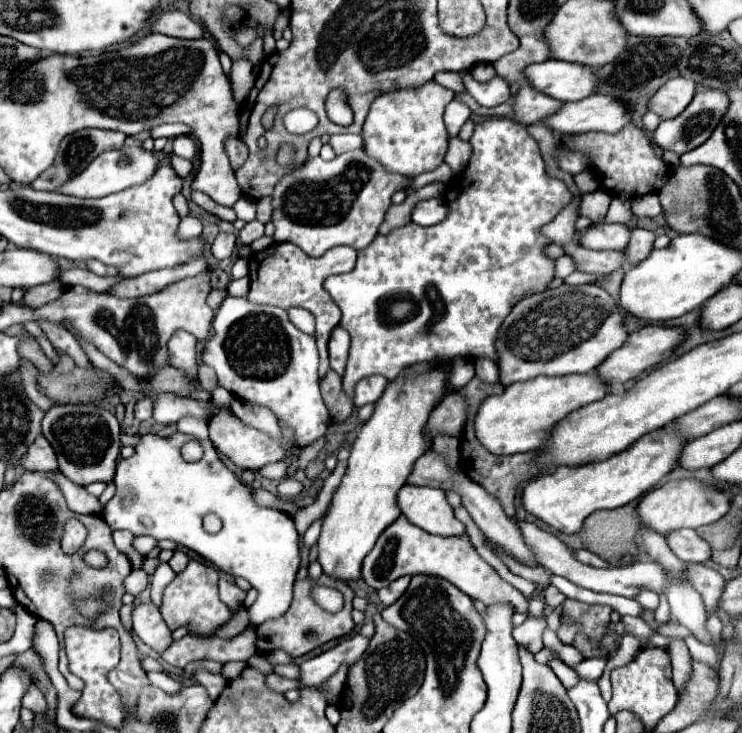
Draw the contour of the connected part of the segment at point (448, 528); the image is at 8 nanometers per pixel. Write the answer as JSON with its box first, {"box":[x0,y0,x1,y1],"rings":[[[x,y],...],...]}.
{"box":[396,484,466,538],"rings":[[[406,484],[400,488],[396,502],[402,516],[424,532],[446,538],[466,534],[466,526],[454,516],[452,506],[444,496],[444,490]]]}

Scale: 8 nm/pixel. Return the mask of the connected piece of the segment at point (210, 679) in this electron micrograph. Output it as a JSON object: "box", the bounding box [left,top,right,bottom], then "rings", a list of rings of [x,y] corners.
{"box":[194,670,226,700],"rings":[[[198,670],[198,672],[194,672],[194,678],[208,690],[208,696],[210,696],[212,700],[216,700],[218,694],[222,692],[222,688],[226,686],[226,680],[224,680],[222,676],[216,676],[216,674],[208,672],[208,670]]]}

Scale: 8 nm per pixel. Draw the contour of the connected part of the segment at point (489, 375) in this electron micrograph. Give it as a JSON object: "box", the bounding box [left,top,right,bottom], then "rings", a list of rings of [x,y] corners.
{"box":[474,358,498,382],"rings":[[[476,358],[474,360],[476,366],[476,376],[484,382],[498,382],[498,366],[492,358]]]}

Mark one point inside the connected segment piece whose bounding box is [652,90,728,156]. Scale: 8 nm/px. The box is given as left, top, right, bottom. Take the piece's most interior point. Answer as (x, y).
(693, 127)

